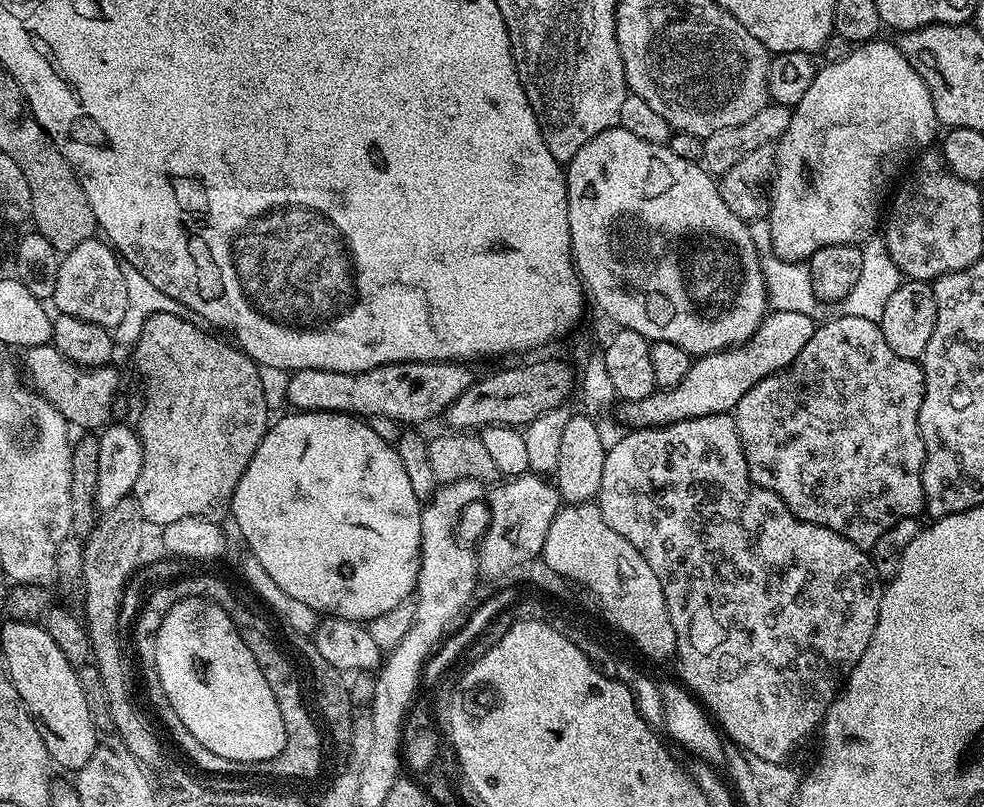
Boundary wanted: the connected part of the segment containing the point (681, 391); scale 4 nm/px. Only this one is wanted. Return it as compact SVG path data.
M794 310L773 311L765 315L758 330L754 330L746 343L695 357L690 370L686 370L686 378L682 378L678 386L657 390L646 398L625 403L623 423L633 429L660 428L690 418L731 413L747 392L758 386L758 382L791 364L802 346L810 342L816 327L817 321L806 314L794 314Z

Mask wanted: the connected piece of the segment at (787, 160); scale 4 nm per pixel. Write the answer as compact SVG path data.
M877 38L869 43L853 47L852 52L842 62L824 64L816 73L810 88L803 95L802 100L792 108L792 117L788 133L775 145L776 167L774 175L770 180L770 203L766 208L766 219L770 238L772 239L772 252L781 256L784 260L795 260L797 262L807 261L808 257L814 254L814 250L822 250L822 246L834 246L835 244L860 244L877 231L882 220L882 205L885 203L884 191L888 188L888 172L896 172L908 159L919 157L920 153L933 147L932 139L936 136L938 121L934 114L934 102L926 82L906 62L899 47L895 43L887 44L884 38Z

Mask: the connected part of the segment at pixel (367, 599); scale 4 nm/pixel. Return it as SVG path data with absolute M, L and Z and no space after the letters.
M302 412L291 413L280 421L273 423L268 433L262 438L258 450L254 450L254 458L250 458L250 466L246 466L246 474L238 482L232 495L230 516L236 519L236 528L240 531L243 543L252 551L254 558L262 562L262 570L291 594L298 602L306 602L318 614L337 616L343 620L373 622L387 611L394 610L408 594L416 591L416 579L420 569L420 514L422 502L410 487L410 477L402 466L402 458L398 458L395 447L386 443L368 425L367 419L346 412Z

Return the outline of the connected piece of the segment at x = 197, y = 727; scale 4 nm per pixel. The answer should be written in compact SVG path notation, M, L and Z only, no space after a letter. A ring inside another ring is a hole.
M184 596L160 617L156 635L156 669L162 690L174 706L174 714L182 718L182 726L198 738L218 758L233 759L247 766L267 765L284 750L287 732L279 703L274 702L270 685L258 668L254 656L246 648L241 629L213 600L202 596Z

